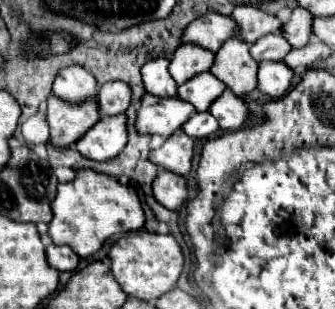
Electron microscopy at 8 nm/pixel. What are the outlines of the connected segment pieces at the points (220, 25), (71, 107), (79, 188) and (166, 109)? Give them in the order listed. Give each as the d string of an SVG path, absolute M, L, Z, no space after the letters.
M206 13L186 27L182 43L198 43L216 53L226 39L238 35L240 35L238 23L230 15Z
M50 95L46 119L50 125L50 141L56 147L68 147L100 119L98 99L90 97L80 103L66 103L60 97Z
M92 169L78 171L74 181L58 187L52 211L54 219L48 229L52 241L56 245L70 245L80 257L94 255L112 235L140 231L146 221L140 197L132 185L122 185L116 177L102 175Z
M146 93L146 99L142 99L142 105L138 109L136 129L138 129L138 133L170 137L194 113L196 113L196 109L180 97L162 99L162 97Z

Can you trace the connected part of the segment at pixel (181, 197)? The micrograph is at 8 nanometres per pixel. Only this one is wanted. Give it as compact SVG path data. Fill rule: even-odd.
M158 171L158 177L152 183L152 191L156 201L168 209L180 209L188 199L186 177L172 171Z

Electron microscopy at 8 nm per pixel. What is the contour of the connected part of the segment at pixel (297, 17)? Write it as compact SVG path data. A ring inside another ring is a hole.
M296 7L292 11L292 17L288 19L288 23L284 23L282 27L282 35L286 35L286 39L290 41L292 47L304 47L310 37L312 37L312 15L310 11L302 9L302 7Z

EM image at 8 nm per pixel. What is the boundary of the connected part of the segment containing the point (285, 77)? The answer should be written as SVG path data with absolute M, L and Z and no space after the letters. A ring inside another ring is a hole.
M260 63L258 67L258 89L272 99L280 99L292 85L294 71L286 63Z

